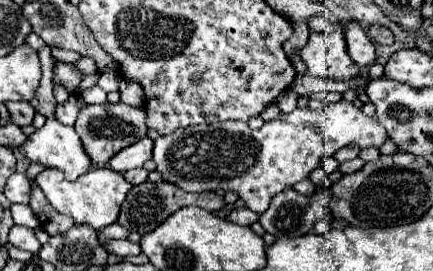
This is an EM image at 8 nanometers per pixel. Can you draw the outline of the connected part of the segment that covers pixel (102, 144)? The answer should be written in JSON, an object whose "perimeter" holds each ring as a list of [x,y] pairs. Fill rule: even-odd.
{"perimeter":[[[102,103],[102,105],[84,105],[76,125],[74,125],[78,137],[82,139],[84,151],[88,153],[92,165],[96,167],[104,167],[120,149],[140,141],[142,137],[146,137],[146,113],[142,107],[130,107],[124,103]]]}

